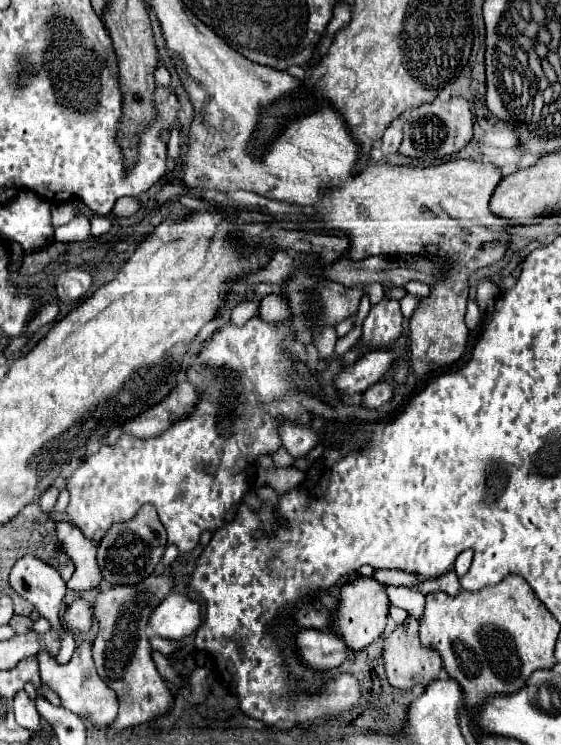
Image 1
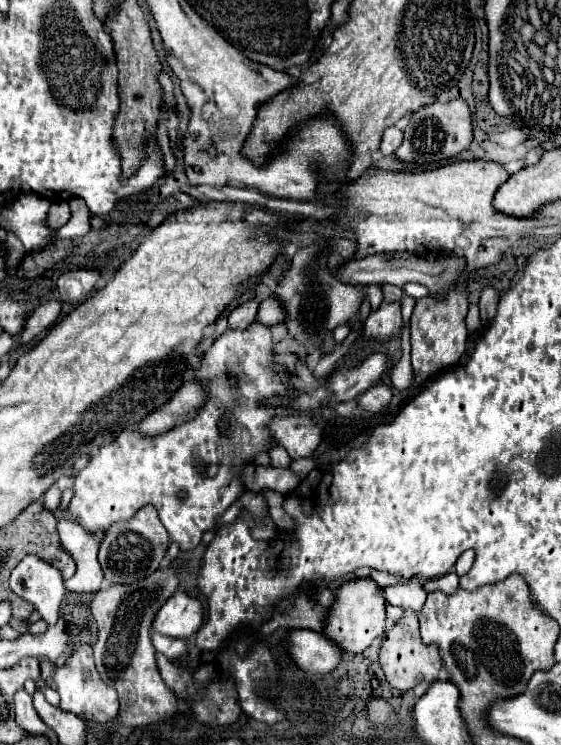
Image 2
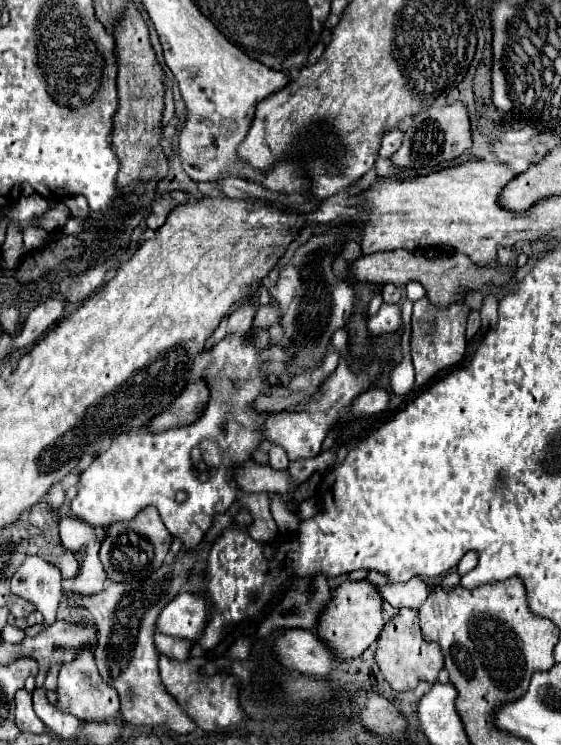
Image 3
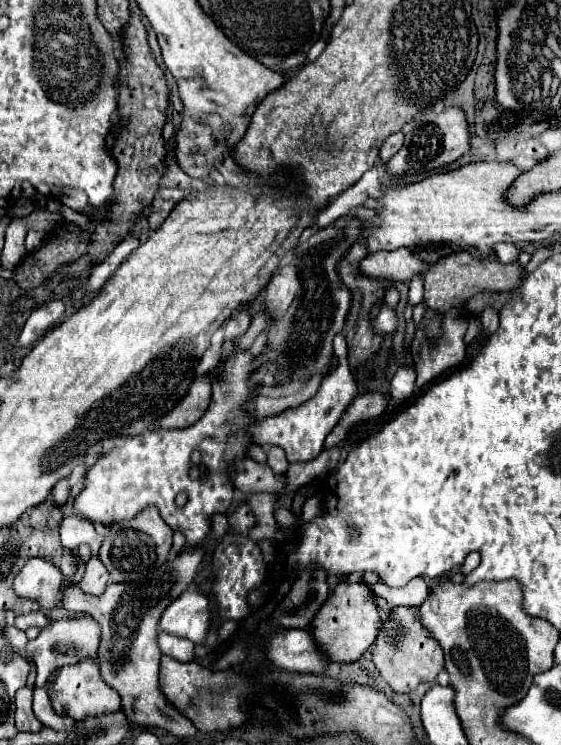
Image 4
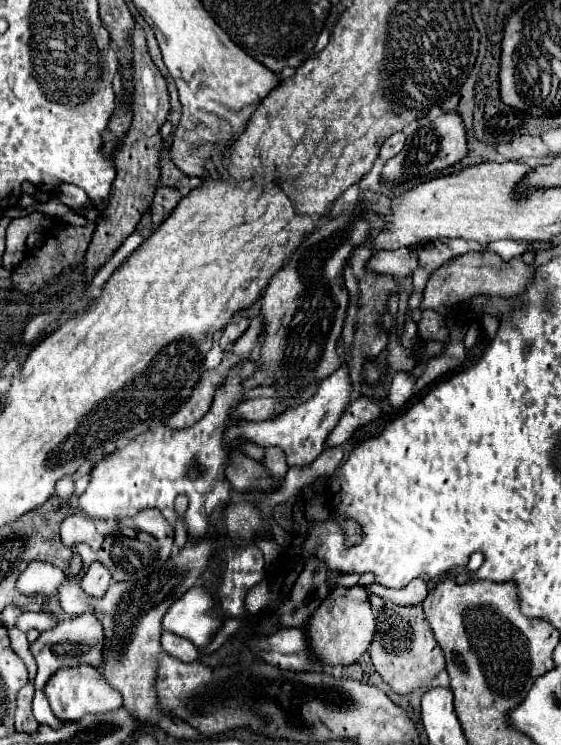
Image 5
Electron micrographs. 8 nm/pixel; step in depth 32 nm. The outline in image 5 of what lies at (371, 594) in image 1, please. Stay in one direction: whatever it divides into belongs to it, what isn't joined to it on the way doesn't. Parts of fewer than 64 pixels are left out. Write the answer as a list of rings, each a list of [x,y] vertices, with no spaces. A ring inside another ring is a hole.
[[[360,584],[350,588],[336,586],[318,606],[314,616],[310,618],[310,624],[306,624],[304,630],[308,634],[314,654],[318,656],[318,660],[322,660],[322,664],[354,664],[368,650],[378,624],[378,614],[372,610],[368,596],[368,590]]]

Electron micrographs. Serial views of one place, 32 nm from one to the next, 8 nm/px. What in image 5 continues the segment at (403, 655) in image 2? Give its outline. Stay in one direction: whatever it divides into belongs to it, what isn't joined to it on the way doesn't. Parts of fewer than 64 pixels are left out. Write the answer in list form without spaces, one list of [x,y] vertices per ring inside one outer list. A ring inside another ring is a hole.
[[[386,604],[384,612],[388,612],[386,620],[384,620],[384,614],[380,614],[378,632],[368,652],[374,668],[384,678],[384,682],[390,684],[390,688],[396,694],[410,694],[416,688],[430,684],[432,678],[444,670],[444,652],[434,640],[422,616],[422,604],[418,606]]]

